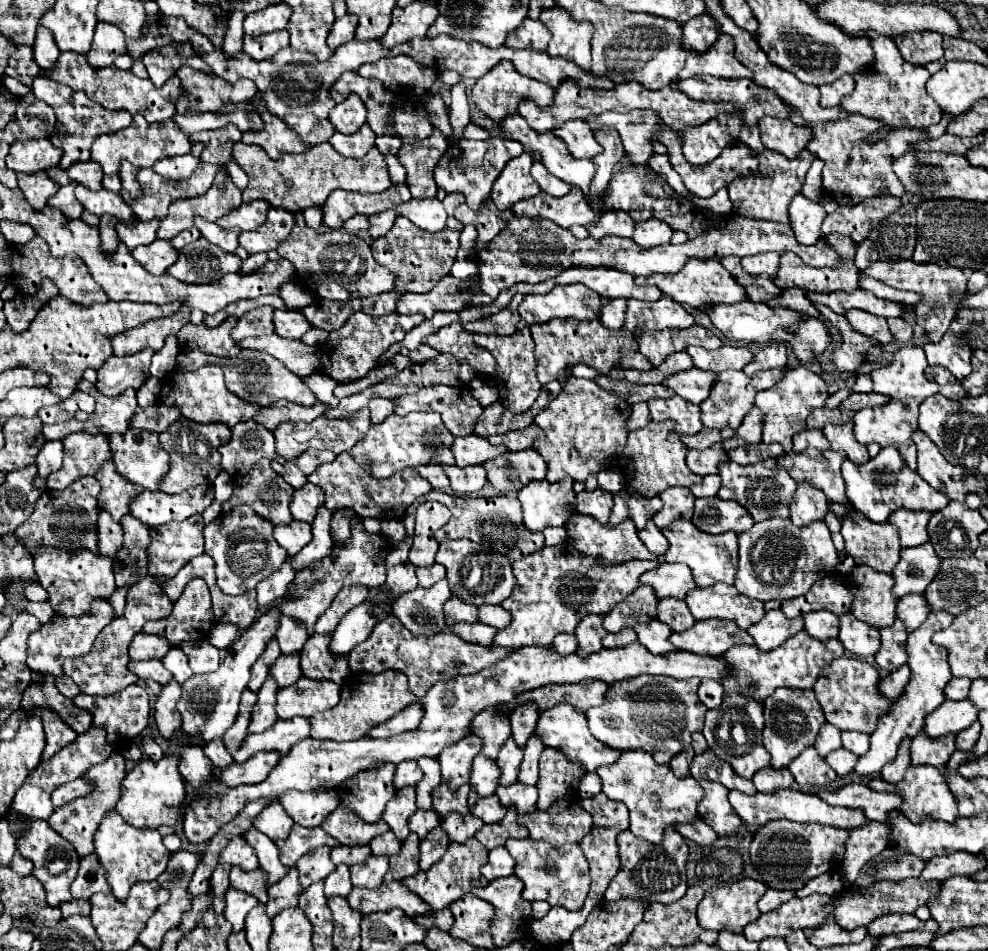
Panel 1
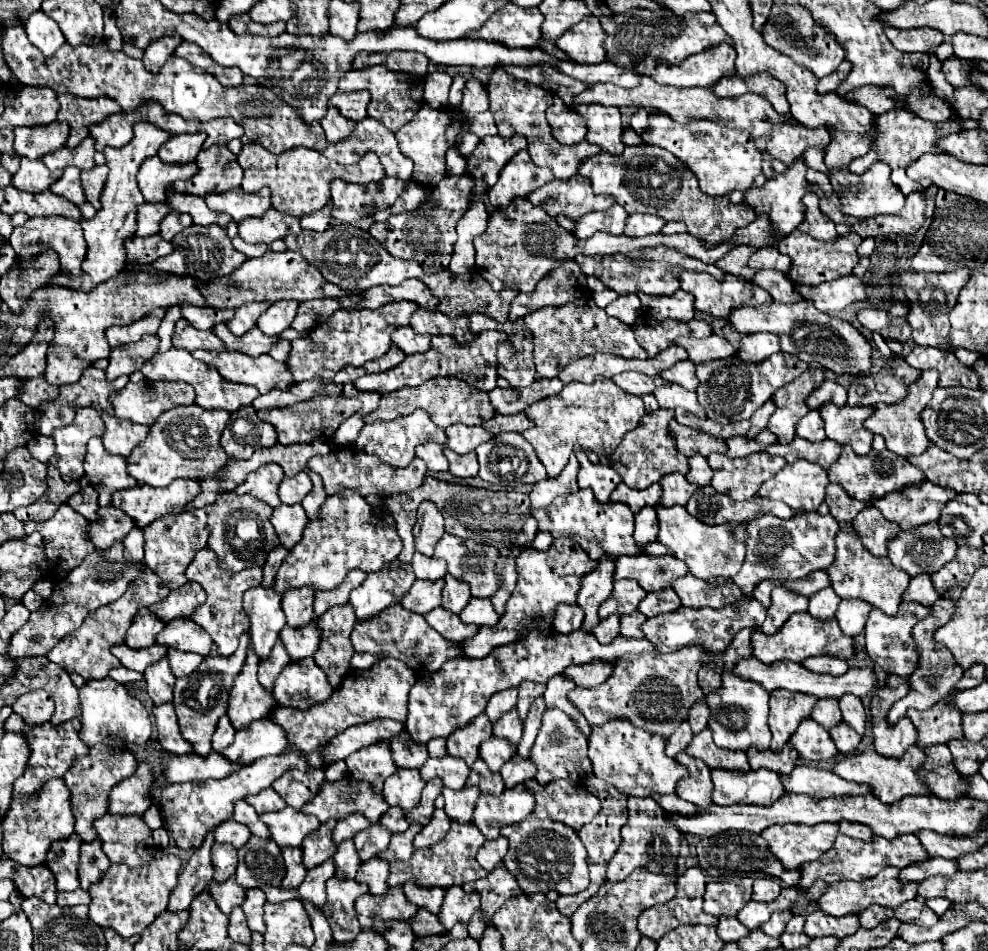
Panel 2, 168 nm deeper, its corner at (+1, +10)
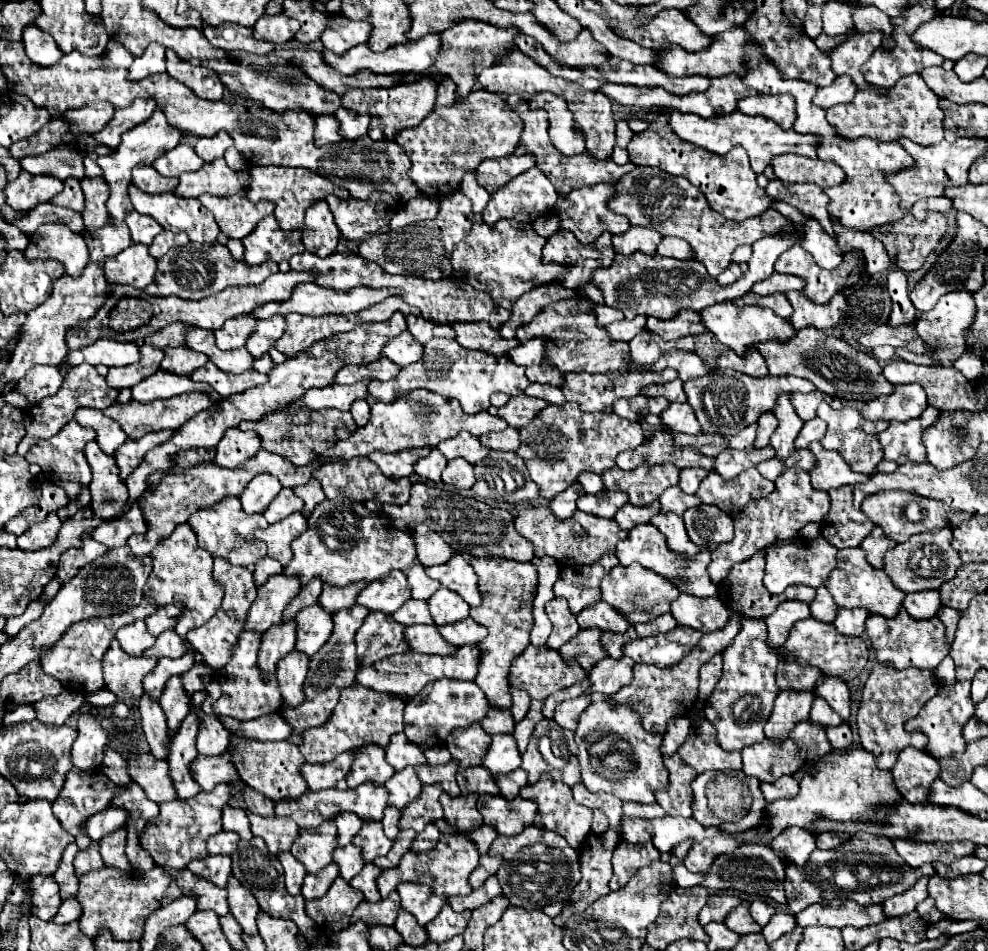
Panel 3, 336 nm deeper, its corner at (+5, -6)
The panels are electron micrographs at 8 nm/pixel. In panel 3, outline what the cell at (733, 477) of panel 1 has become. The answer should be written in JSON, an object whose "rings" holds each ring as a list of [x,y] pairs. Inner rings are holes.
{"rings":[[[755,468],[741,472],[733,480],[723,480],[715,470],[711,470],[709,476],[701,482],[697,496],[703,504],[713,504],[729,516],[735,516],[747,506],[749,500],[763,498],[773,492],[773,488],[775,484],[765,480]]]}

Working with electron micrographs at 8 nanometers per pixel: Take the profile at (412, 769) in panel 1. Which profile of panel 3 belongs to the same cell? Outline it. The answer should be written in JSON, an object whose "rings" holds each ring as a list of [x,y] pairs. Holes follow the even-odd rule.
{"rings":[[[405,734],[393,736],[391,744],[385,748],[385,756],[387,756],[387,762],[395,770],[425,764],[423,752],[417,752],[417,748],[413,748],[413,744],[409,744],[409,740],[405,740]]]}

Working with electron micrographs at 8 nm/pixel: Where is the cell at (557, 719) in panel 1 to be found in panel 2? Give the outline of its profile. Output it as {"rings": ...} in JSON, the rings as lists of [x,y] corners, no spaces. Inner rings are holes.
{"rings":[[[553,676],[553,680],[549,680],[549,684],[547,684],[547,690],[545,690],[543,698],[545,698],[547,708],[559,708],[559,710],[563,710],[589,736],[589,724],[585,722],[585,718],[581,716],[581,712],[573,704],[569,704],[569,700],[567,700],[567,692],[573,690],[573,688],[575,688],[575,684],[571,680],[567,680],[565,676]]]}

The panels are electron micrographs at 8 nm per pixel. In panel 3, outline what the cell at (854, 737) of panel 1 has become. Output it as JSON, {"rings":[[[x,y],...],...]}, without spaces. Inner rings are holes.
{"rings":[[[823,676],[821,684],[817,684],[815,696],[827,700],[827,704],[843,718],[843,722],[849,722],[849,688],[843,680],[833,680],[831,676]]]}

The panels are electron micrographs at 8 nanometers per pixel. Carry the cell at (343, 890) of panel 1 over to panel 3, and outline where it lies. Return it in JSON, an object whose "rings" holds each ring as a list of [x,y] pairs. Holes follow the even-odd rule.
{"rings":[[[349,844],[345,848],[335,848],[333,862],[339,866],[339,874],[345,882],[351,882],[351,878],[357,876],[359,870],[363,868],[363,864],[365,864],[361,860],[361,850],[353,844]]]}

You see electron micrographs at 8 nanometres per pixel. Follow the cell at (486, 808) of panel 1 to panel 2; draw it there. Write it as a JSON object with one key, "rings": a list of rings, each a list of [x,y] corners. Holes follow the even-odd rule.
{"rings":[[[481,758],[471,766],[467,786],[477,786],[481,790],[481,794],[493,794],[493,796],[499,796],[505,790],[501,774],[489,772],[489,768],[485,768],[485,762]]]}

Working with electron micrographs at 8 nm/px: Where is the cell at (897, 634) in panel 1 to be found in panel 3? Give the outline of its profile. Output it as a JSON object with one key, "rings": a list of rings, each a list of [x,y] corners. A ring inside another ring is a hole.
{"rings":[[[901,610],[899,616],[895,616],[893,620],[885,620],[883,616],[871,614],[865,622],[865,632],[871,640],[871,648],[875,650],[877,662],[887,664],[893,670],[905,670],[905,668],[935,670],[935,666],[949,652],[945,644],[945,626],[937,616],[927,620],[915,620],[905,610]]]}

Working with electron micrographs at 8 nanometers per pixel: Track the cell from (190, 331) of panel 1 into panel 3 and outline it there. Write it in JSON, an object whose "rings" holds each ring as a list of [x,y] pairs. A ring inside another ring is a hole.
{"rings":[[[167,346],[163,352],[165,352],[165,358],[161,362],[161,368],[167,372],[173,372],[173,374],[189,376],[193,370],[197,370],[209,362],[209,356],[205,356],[197,350],[185,348],[185,346],[177,346],[177,348]]]}

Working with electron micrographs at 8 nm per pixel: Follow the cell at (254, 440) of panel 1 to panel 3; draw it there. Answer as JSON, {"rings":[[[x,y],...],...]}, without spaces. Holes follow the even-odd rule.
{"rings":[[[229,428],[221,442],[217,444],[215,462],[223,468],[237,468],[249,458],[253,458],[261,448],[261,438],[255,432],[243,432],[239,428]]]}

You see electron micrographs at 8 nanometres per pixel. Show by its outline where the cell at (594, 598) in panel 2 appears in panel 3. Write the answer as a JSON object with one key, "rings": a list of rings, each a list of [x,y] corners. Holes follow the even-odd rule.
{"rings":[[[603,556],[589,568],[563,568],[561,580],[555,582],[555,596],[565,598],[573,614],[585,610],[589,604],[601,600],[601,580],[617,566],[617,556]]]}

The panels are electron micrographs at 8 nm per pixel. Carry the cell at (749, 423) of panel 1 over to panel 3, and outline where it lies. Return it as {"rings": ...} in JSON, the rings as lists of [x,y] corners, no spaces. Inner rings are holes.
{"rings":[[[765,412],[765,416],[761,416],[757,420],[757,438],[755,438],[755,448],[763,448],[769,444],[771,434],[777,428],[777,418],[773,416],[773,412]]]}

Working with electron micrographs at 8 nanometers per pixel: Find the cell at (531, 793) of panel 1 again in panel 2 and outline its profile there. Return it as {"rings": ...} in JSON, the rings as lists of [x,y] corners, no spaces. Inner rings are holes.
{"rings":[[[517,754],[501,768],[505,788],[513,788],[517,784],[523,784],[527,778],[535,778],[535,774],[537,774],[535,764],[529,758],[521,760],[521,756],[517,756]]]}

